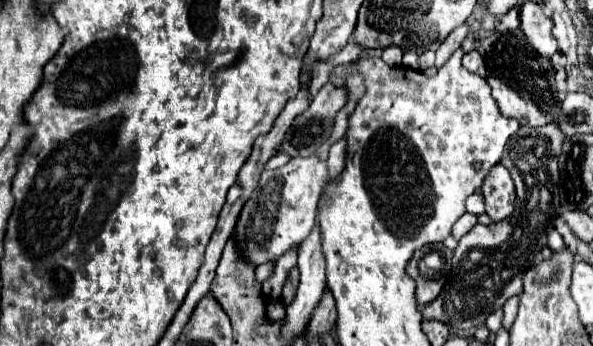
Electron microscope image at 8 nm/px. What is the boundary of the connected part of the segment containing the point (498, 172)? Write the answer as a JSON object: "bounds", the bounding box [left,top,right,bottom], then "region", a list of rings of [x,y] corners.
{"bounds":[482,164,516,222],"region":[[[496,164],[490,170],[490,176],[486,176],[482,186],[482,196],[486,204],[486,214],[492,218],[492,222],[506,220],[512,214],[516,192],[510,172],[502,164]]]}

